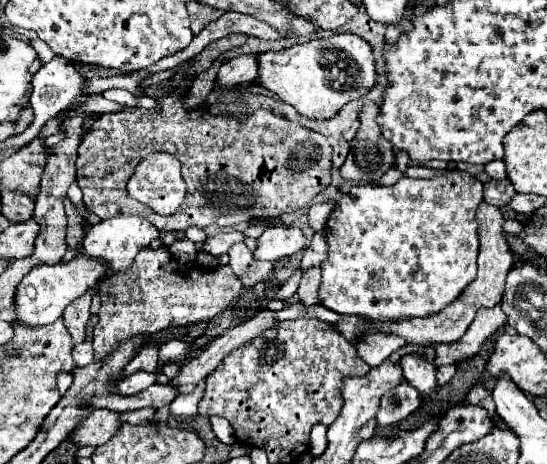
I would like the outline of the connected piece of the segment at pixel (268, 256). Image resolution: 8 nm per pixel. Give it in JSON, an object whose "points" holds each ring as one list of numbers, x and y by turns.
{"points":[[267,227,257,239,253,257,259,261,277,261,305,249,305,235,297,227]]}

